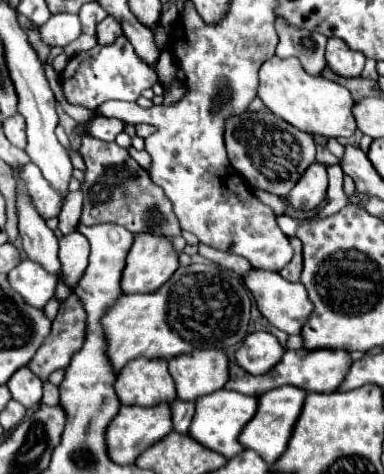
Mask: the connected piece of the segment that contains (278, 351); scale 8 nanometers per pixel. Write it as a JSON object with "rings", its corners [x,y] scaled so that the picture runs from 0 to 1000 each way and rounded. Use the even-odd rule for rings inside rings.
{"rings":[[[672,698],[641,707],[630,732],[615,741],[615,766],[656,791],[682,791],[729,762],[740,741],[745,736],[708,703]]]}

